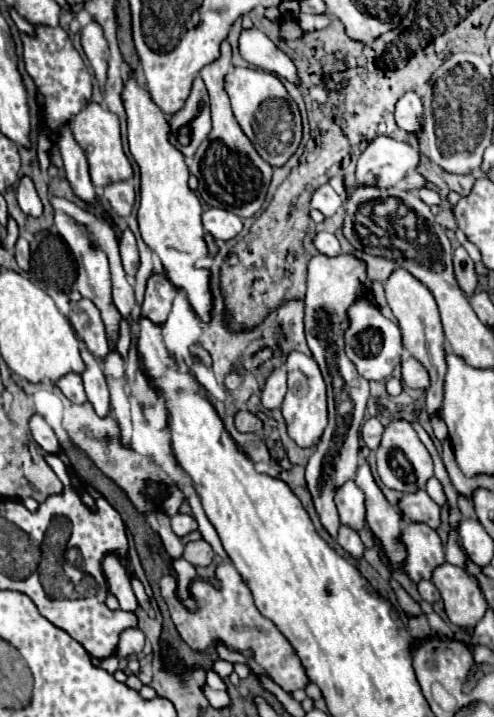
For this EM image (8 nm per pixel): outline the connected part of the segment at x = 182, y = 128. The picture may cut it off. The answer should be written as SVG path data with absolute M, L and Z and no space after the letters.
M200 76L194 78L192 92L180 112L168 118L170 122L170 140L184 156L192 156L200 142L212 130L210 124L210 108L208 108L208 92Z

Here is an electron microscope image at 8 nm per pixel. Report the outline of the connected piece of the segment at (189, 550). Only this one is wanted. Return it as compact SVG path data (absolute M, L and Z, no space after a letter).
M206 540L188 542L184 548L184 560L188 560L192 566L208 566L214 560L214 552Z

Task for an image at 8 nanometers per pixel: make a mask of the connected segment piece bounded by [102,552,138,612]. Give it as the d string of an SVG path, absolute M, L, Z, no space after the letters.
M110 552L110 554L106 554L106 558L102 562L102 570L104 570L104 578L108 582L108 592L118 598L120 608L134 612L138 602L132 592L130 578L128 578L128 572L126 572L122 560L114 552Z

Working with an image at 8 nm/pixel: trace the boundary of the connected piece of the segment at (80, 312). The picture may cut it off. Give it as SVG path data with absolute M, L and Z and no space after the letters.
M82 298L80 302L70 302L70 322L82 342L88 346L88 350L98 358L104 360L110 352L108 338L106 338L106 328L100 316L100 310L92 300Z

